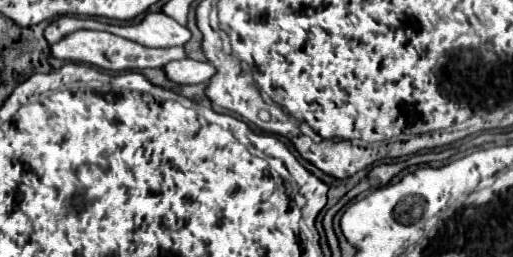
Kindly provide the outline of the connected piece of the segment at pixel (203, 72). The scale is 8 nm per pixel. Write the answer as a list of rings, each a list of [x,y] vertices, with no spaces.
[[[191,58],[167,64],[163,70],[177,84],[209,82],[209,78],[215,74],[215,68],[209,62],[197,62],[197,60],[191,60]]]

